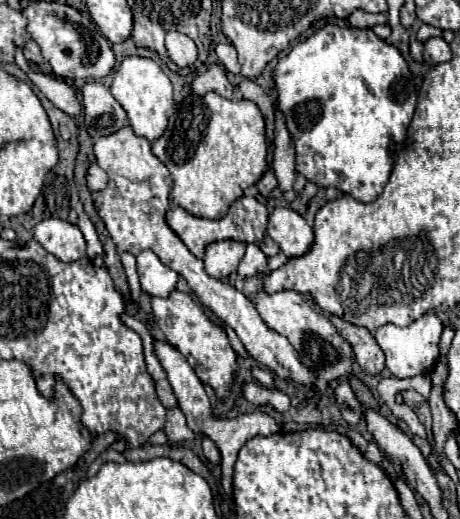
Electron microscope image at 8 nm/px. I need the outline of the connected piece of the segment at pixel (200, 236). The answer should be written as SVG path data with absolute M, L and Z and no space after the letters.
M242 197L238 199L226 217L222 219L200 219L200 217L194 217L190 213L186 213L182 207L172 207L166 215L168 219L168 225L170 229L184 241L184 245L198 257L198 259L204 259L204 249L206 245L214 243L214 241L224 241L224 239L234 239L234 241L246 242L258 241L258 247L266 253L266 255L276 255L280 249L278 245L268 237L266 233L266 223L268 223L268 209L264 203L260 203L256 197Z

